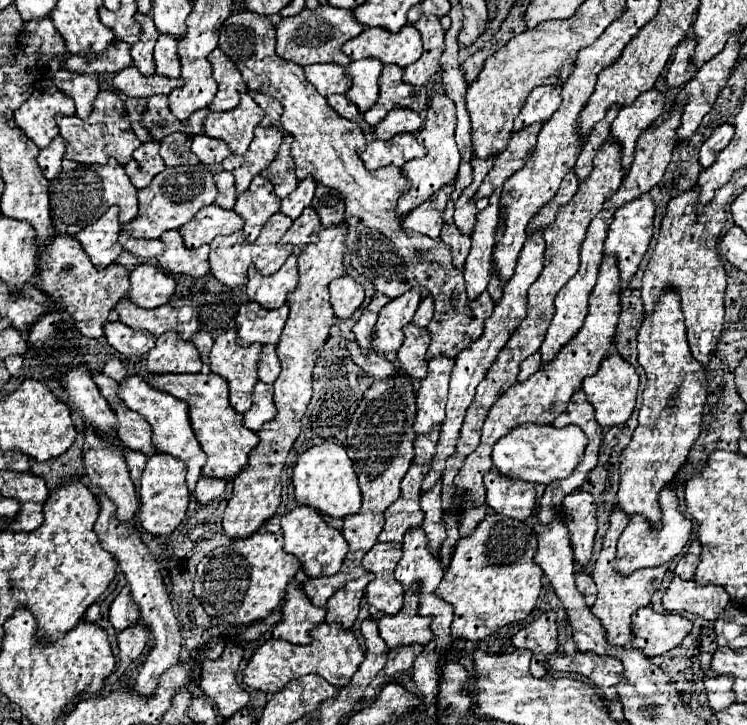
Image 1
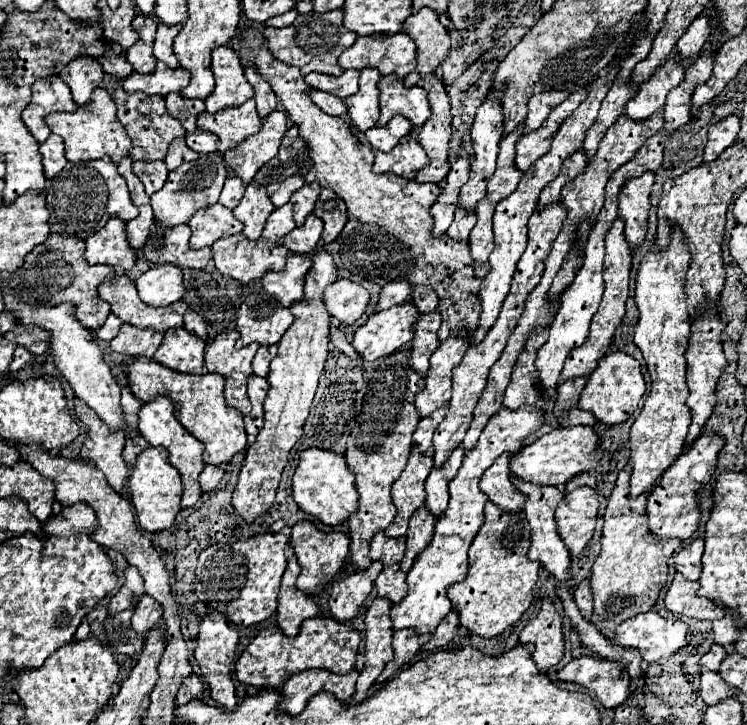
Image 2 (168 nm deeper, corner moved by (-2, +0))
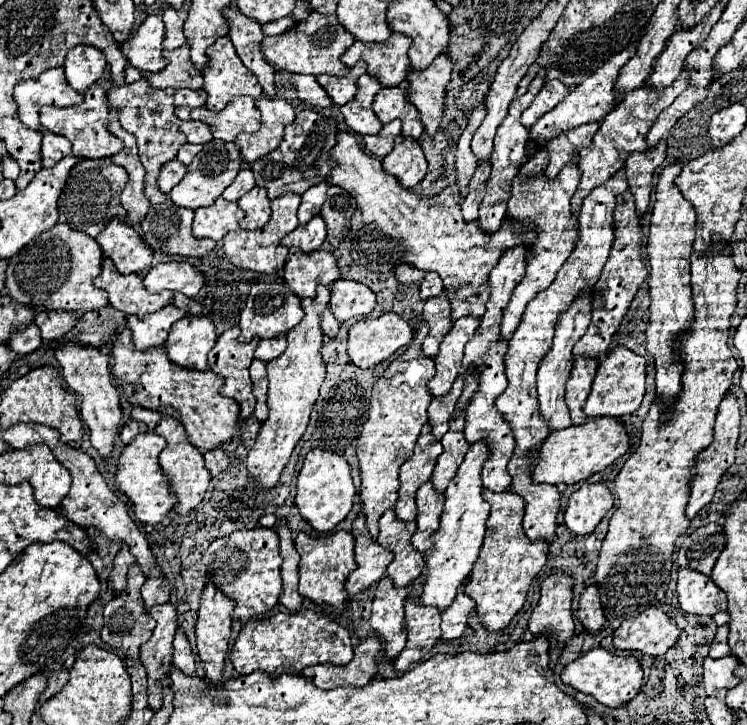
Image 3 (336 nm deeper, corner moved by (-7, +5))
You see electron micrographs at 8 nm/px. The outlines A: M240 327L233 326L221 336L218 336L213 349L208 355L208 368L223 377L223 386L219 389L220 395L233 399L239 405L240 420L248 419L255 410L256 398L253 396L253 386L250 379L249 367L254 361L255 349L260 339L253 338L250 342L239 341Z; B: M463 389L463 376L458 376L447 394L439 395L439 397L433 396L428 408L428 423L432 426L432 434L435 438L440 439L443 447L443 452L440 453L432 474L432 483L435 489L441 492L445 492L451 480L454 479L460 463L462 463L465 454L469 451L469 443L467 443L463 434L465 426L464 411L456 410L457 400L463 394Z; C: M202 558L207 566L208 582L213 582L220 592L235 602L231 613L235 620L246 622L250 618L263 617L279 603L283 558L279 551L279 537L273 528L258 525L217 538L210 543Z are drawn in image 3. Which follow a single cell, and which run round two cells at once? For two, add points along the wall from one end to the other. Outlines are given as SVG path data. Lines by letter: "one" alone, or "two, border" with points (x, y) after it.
A: one
B: two, border (456, 410), (448, 418), (447, 430), (440, 440)
C: one

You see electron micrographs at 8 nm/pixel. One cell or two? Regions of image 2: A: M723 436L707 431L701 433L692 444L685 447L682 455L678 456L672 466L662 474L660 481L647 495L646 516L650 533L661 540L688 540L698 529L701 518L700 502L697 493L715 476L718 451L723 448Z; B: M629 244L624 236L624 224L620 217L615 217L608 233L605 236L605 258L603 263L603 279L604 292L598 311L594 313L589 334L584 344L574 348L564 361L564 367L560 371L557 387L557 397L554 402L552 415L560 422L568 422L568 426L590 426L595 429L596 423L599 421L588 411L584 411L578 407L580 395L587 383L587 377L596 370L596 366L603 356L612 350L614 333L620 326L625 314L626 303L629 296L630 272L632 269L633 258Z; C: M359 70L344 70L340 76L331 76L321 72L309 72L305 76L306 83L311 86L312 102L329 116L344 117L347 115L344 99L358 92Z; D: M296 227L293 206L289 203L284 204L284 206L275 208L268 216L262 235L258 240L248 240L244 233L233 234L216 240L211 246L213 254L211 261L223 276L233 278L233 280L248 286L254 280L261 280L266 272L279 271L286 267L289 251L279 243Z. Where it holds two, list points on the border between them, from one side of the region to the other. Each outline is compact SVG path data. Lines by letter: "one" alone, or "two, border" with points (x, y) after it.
A: one
B: two, border (586, 377), (571, 377), (558, 386)
C: two, border (311, 88), (333, 93), (343, 99)
D: one

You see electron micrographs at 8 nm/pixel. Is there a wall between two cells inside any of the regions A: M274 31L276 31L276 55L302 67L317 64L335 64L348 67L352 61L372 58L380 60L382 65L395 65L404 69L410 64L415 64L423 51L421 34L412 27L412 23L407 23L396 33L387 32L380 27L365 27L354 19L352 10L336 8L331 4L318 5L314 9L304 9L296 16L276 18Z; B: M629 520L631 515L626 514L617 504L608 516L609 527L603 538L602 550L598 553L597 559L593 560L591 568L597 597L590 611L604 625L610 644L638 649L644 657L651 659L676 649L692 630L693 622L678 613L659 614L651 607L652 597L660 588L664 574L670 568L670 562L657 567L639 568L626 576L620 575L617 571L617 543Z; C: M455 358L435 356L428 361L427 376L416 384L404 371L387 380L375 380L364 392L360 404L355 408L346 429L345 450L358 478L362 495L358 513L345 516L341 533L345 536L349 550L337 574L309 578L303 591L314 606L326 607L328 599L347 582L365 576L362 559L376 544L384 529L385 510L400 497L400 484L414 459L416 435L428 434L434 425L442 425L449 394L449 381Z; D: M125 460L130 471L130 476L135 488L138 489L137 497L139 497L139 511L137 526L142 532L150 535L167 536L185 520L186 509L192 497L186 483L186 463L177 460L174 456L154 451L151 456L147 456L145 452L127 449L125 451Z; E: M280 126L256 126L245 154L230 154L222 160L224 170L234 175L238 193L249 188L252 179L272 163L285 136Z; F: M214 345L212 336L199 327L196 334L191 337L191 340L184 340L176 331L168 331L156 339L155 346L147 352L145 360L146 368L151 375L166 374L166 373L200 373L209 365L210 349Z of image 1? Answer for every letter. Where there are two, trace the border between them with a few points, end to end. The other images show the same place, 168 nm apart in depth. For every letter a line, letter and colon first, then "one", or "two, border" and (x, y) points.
A: two, border (364, 26), (358, 35), (349, 39), (341, 47), (341, 51), (349, 59), (353, 60)
B: two, border (650, 605), (640, 607), (630, 617), (631, 638), (623, 647)
C: two, border (416, 386), (413, 430), (417, 434)
D: two, border (149, 456), (144, 462), (143, 470), (140, 473), (138, 489)
E: one
F: two, border (191, 340), (198, 353), (205, 366)

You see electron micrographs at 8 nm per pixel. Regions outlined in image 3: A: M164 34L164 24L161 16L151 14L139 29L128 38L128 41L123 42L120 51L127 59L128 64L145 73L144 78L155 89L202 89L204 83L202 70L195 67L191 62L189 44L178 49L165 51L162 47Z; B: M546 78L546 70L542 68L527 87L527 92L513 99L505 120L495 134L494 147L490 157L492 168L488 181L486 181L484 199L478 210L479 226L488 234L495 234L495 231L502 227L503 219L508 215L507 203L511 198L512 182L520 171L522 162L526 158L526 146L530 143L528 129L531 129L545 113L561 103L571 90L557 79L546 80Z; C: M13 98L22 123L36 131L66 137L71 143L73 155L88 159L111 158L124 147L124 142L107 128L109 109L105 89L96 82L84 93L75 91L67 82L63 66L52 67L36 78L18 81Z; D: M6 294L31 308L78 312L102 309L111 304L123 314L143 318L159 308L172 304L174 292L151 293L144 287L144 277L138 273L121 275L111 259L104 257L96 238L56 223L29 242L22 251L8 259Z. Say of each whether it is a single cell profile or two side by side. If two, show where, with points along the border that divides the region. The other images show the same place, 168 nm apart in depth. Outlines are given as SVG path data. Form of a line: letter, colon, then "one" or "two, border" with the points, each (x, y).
A: two, border (165, 51), (164, 55), (167, 64), (156, 72), (145, 73)
B: two, border (546, 80), (534, 95), (532, 101), (520, 114), (520, 122), (527, 129)
C: two, border (84, 93), (81, 102), (70, 106), (44, 105), (38, 111), (38, 122), (42, 130)
D: two, border (103, 256), (99, 273), (92, 282), (106, 293), (108, 303)

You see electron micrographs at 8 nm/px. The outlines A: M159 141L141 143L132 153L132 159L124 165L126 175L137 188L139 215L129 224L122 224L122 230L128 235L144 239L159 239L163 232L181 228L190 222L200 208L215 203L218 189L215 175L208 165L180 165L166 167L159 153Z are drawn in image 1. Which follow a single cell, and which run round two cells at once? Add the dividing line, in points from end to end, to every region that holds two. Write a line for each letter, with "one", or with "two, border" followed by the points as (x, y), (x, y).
A: two, border (166, 168), (148, 185), (139, 190)

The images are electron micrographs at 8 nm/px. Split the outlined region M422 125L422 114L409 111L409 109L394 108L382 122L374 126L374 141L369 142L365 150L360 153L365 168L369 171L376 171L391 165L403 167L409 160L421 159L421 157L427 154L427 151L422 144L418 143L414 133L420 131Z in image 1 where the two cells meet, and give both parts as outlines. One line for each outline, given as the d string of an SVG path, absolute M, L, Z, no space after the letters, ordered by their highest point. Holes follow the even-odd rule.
M394 108L386 118L376 124L373 129L375 139L388 141L394 136L403 135L404 133L413 134L421 130L423 125L422 114L409 109Z
M404 133L388 141L374 139L366 145L360 157L365 168L376 171L391 165L403 167L409 160L421 159L425 154L426 148L418 143L414 135Z

